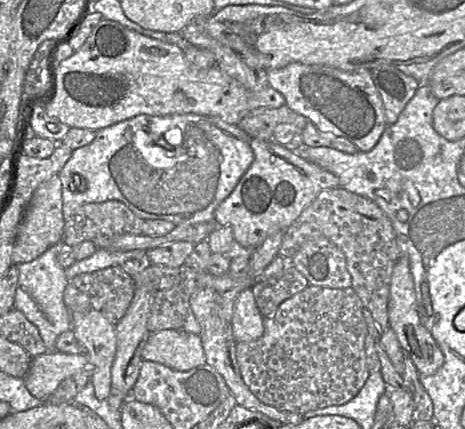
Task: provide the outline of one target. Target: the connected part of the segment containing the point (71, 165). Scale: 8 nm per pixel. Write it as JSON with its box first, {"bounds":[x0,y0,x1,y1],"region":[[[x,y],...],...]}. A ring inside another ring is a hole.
{"bounds":[58,114,254,225],"region":[[[141,114],[96,131],[96,136],[93,141],[86,146],[72,151],[70,159],[58,173],[62,184],[62,210],[65,222],[78,207],[87,203],[100,203],[107,200],[117,200],[124,203],[141,219],[166,220],[175,225],[214,222],[216,209],[232,193],[241,177],[249,169],[254,160],[254,153],[249,144],[251,137],[246,132],[246,140],[238,139],[235,136],[218,129],[212,123],[212,120],[218,119],[212,119],[195,114],[175,114],[168,116]],[[174,127],[179,127],[185,132],[185,139],[179,146],[172,146],[166,140],[166,132]],[[192,138],[196,139],[198,143],[202,142],[202,145],[194,144],[191,141]]]}

